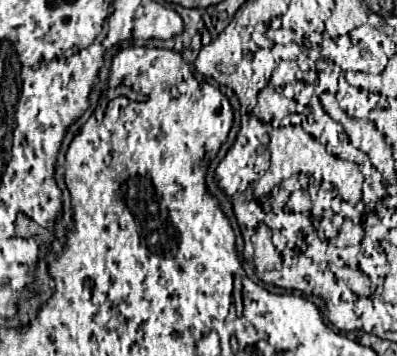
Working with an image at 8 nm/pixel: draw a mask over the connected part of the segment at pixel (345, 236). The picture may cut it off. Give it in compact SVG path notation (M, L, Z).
M344 221L337 237L329 239L328 244L338 247L355 246L361 243L365 236L362 224L354 221Z

